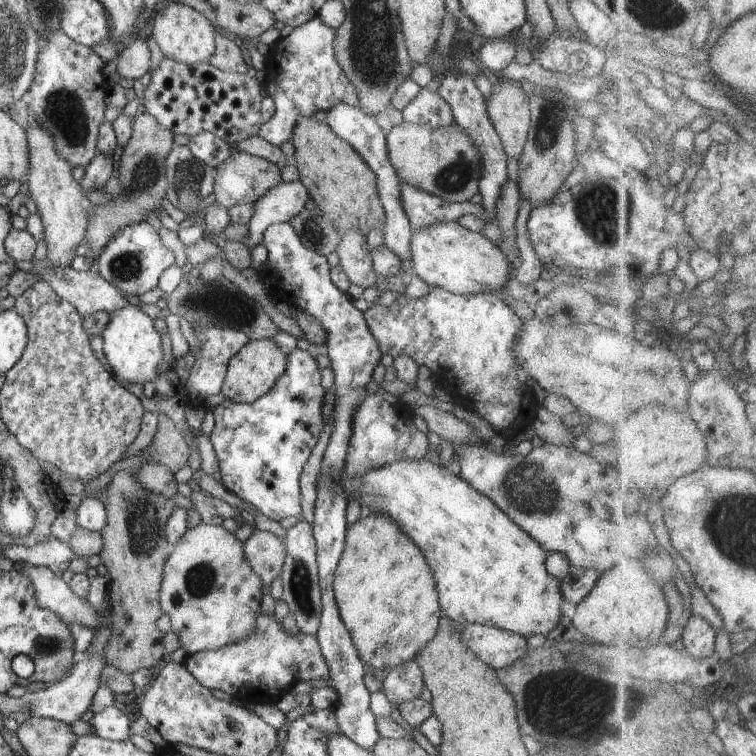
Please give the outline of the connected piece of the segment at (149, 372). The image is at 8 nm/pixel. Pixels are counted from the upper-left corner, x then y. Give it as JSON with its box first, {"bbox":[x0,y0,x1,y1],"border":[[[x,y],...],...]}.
{"bbox":[101,304,165,383],"border":[[[131,304],[110,313],[110,320],[101,334],[103,350],[111,369],[123,382],[141,383],[154,381],[165,367],[162,339],[156,331],[154,319],[142,312],[140,306]]]}

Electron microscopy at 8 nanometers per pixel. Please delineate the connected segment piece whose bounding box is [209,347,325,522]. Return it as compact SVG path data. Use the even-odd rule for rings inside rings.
M296 347L287 354L284 374L264 396L252 404L240 404L226 399L212 408L215 425L209 439L217 456L221 484L226 490L250 502L264 516L276 522L286 517L297 520L297 516L301 513L300 473L324 428L322 419L324 394L321 370L315 354Z

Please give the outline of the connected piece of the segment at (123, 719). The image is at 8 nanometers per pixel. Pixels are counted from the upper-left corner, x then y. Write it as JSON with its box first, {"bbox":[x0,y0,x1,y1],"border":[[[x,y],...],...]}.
{"bbox":[89,705,132,741],"border":[[[110,705],[94,713],[89,723],[94,735],[109,741],[121,741],[131,735],[132,722],[126,717],[122,705]]]}

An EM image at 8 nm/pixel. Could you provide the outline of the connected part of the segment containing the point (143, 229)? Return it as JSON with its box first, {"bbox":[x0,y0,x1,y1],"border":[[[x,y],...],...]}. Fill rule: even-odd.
{"bbox":[95,221,175,294],"border":[[[142,221],[122,230],[107,242],[96,258],[95,269],[106,282],[119,288],[124,294],[144,294],[156,288],[162,272],[175,264],[174,251],[167,248],[158,235],[159,231],[148,221]]]}

